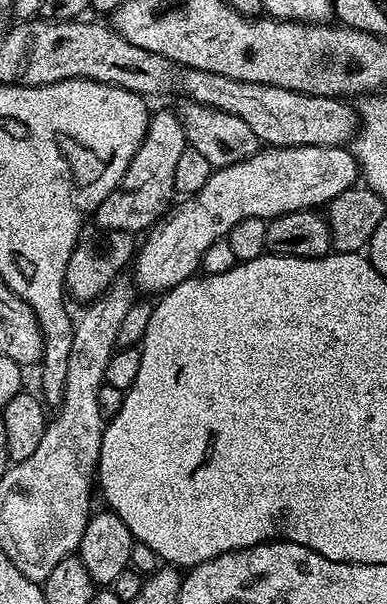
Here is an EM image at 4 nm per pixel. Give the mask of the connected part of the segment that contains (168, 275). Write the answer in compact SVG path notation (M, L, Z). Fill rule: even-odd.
M273 146L263 147L255 156L249 156L244 162L236 162L227 168L219 168L211 171L208 182L204 182L204 186L198 192L197 196L191 196L181 201L182 205L178 209L175 207L157 226L149 229L146 241L141 241L140 247L136 252L136 261L133 263L132 272L134 268L134 276L132 280L139 289L142 288L146 292L158 292L157 294L165 294L170 289L180 286L180 282L189 280L191 276L195 275L202 267L202 259L204 258L204 250L208 250L208 246L212 246L212 242L217 240L225 240L230 235L232 226L236 226L236 222L244 222L244 218L260 218L267 222L276 219L278 216L284 214L292 214L293 212L304 212L307 210L318 210L330 203L332 198L336 198L336 194L344 194L344 190L355 187L360 180L360 165L353 151L349 147L339 146L333 148L332 146L292 146L291 148L275 148Z

